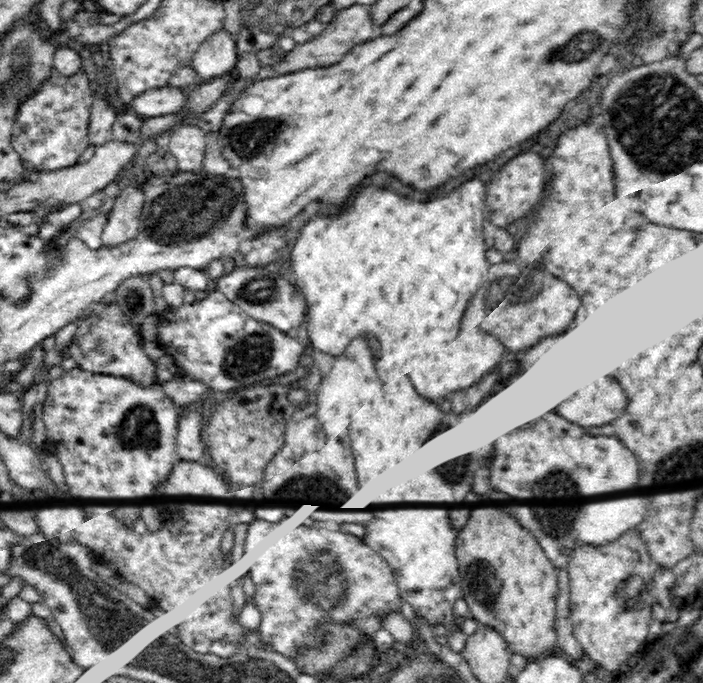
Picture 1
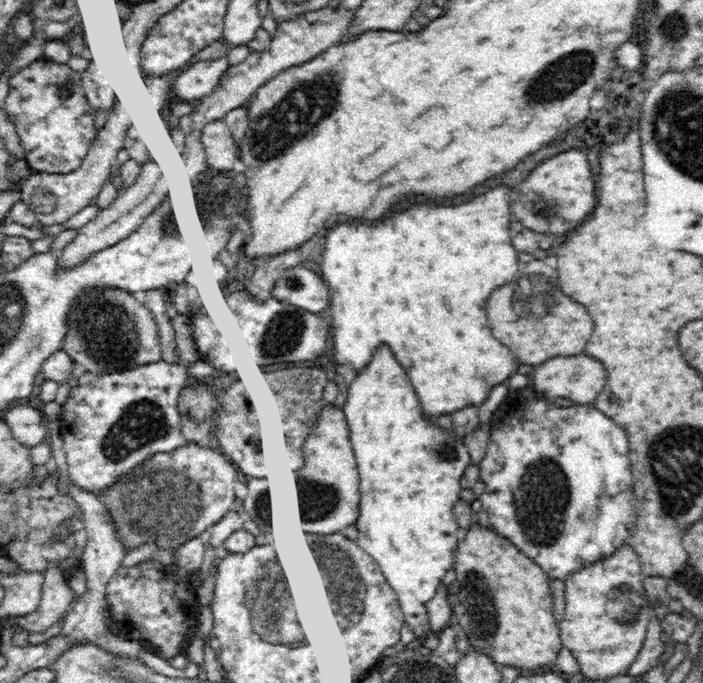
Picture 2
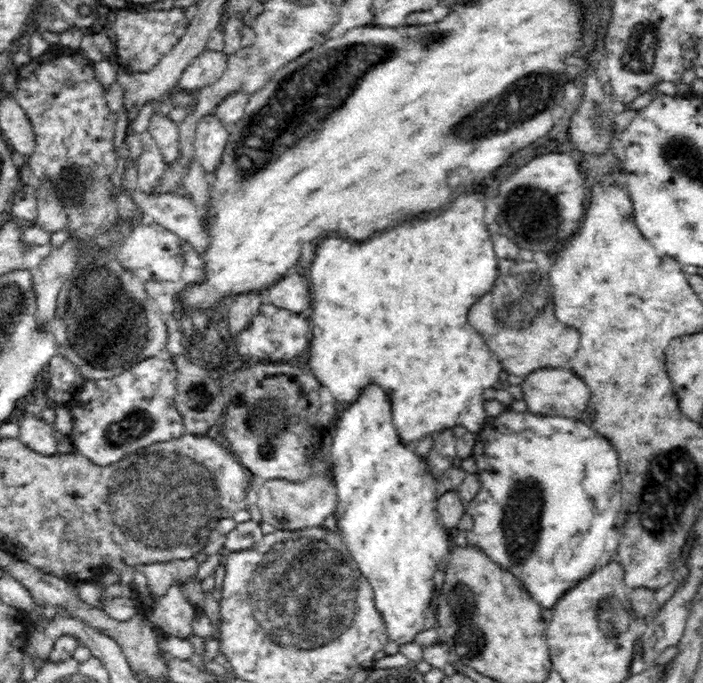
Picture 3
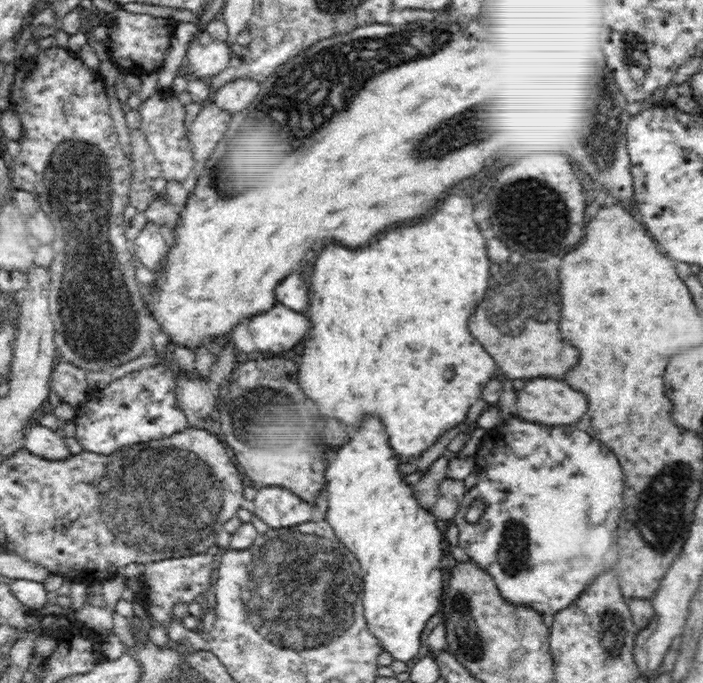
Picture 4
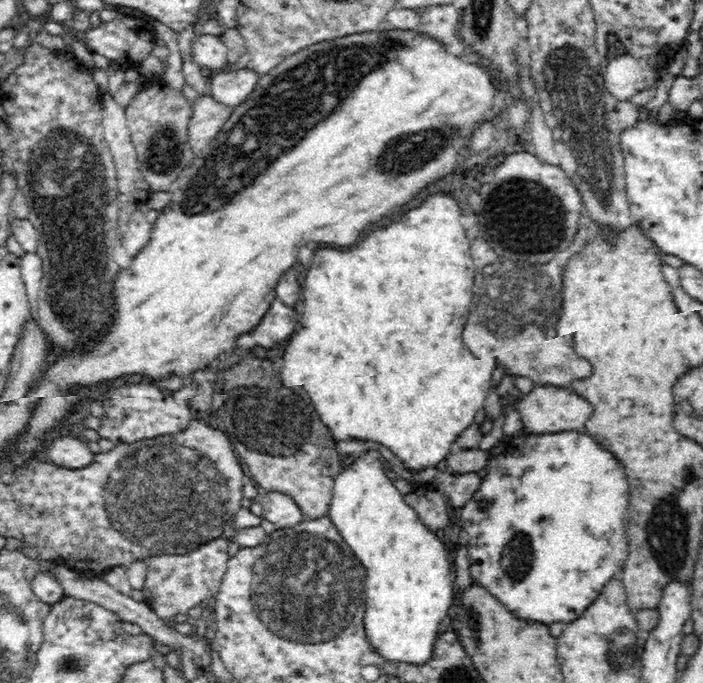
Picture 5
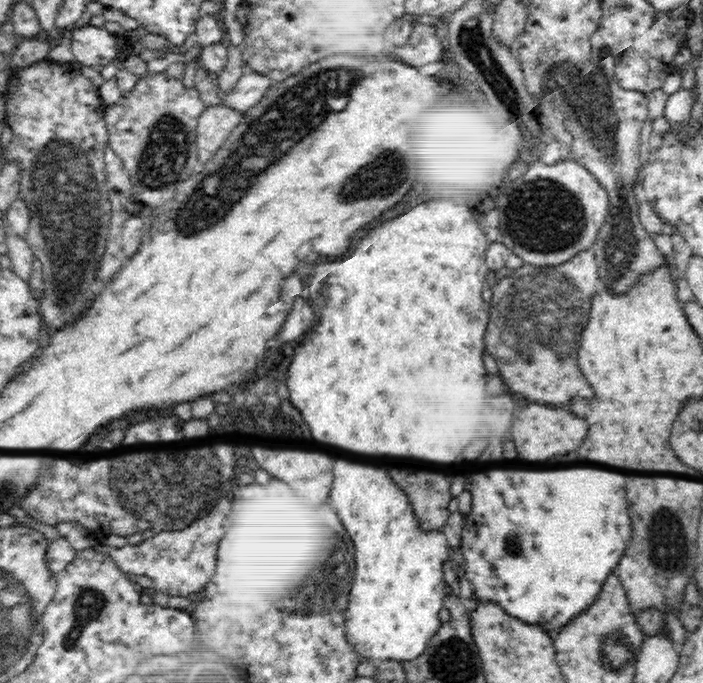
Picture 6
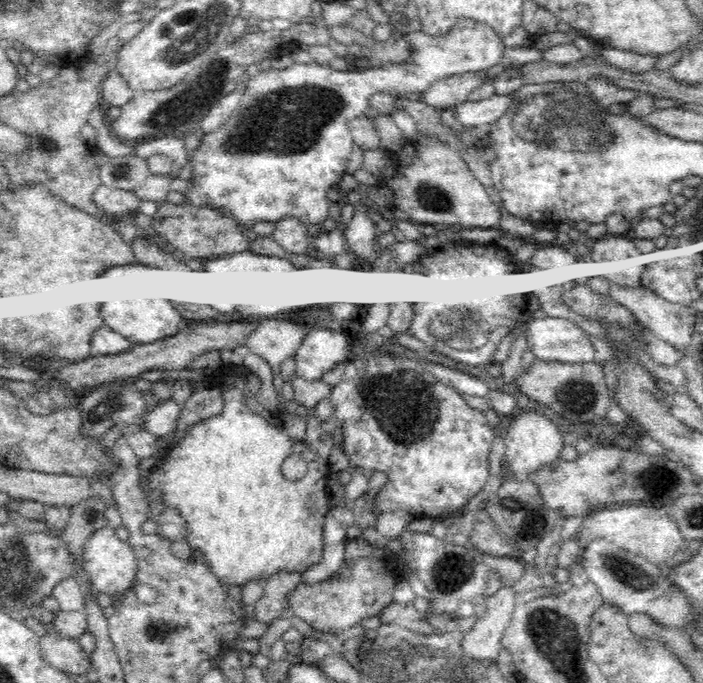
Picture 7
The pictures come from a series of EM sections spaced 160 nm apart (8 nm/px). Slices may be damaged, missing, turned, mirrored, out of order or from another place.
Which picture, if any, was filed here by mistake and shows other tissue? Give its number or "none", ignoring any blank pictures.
7

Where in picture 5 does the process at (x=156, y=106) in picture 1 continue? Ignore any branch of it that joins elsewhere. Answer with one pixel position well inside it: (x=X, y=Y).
(x=208, y=51)

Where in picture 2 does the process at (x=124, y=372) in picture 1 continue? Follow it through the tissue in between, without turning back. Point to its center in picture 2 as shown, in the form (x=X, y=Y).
(x=98, y=324)

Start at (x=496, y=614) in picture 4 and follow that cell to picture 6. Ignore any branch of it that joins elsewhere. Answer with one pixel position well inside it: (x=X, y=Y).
(x=518, y=660)

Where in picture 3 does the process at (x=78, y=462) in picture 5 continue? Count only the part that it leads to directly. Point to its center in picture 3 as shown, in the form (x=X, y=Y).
(x=37, y=435)

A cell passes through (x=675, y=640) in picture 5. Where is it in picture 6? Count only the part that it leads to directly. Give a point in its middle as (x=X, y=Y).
(x=658, y=660)

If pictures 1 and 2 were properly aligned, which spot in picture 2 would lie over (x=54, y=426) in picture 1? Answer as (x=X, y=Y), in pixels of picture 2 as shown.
(x=71, y=423)

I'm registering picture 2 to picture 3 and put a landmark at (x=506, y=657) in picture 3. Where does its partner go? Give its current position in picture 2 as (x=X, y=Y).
(x=518, y=653)

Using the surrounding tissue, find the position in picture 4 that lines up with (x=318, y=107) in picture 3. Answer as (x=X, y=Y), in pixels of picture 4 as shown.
(x=318, y=107)

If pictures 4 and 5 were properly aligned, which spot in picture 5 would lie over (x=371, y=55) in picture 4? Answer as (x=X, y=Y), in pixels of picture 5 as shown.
(x=362, y=56)

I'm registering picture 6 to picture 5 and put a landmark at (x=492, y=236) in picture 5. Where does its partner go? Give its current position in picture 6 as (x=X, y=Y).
(x=509, y=235)

